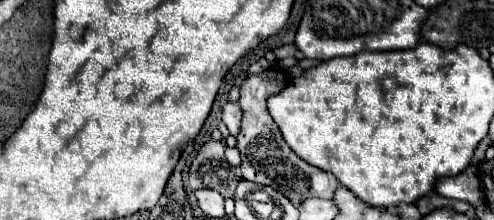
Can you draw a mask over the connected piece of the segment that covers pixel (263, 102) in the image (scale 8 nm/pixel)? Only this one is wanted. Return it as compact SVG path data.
M267 69L265 73L251 75L241 85L241 109L243 109L243 123L241 133L237 135L237 149L241 151L241 175L245 179L271 185L273 189L281 191L285 197L289 197L293 203L301 203L309 197L321 197L321 199L333 199L333 193L337 189L337 179L309 163L305 163L301 157L297 157L291 147L283 141L283 135L273 121L273 117L267 111L267 99L279 91L283 91L289 83L289 75L283 69Z

